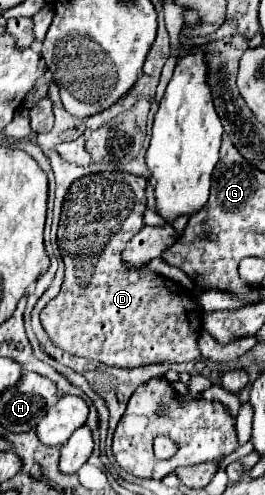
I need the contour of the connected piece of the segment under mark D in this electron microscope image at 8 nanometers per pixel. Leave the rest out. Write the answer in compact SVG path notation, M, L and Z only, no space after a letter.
M102 171L76 179L62 203L58 225L58 249L66 265L66 277L56 299L42 311L42 327L58 345L78 357L102 361L106 365L134 369L152 363L186 363L198 361L198 335L202 325L202 307L178 283L154 273L140 275L138 271L124 269L120 253L144 225L142 213L146 209L146 179L132 173Z

